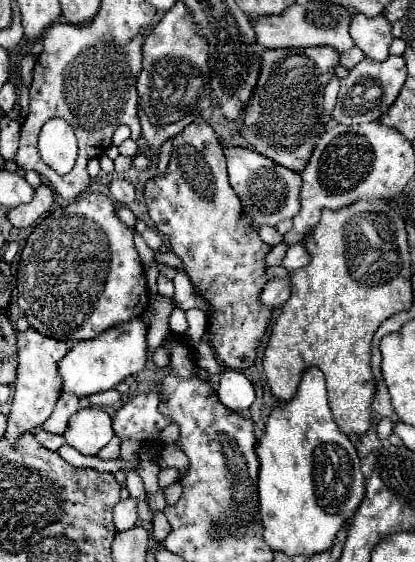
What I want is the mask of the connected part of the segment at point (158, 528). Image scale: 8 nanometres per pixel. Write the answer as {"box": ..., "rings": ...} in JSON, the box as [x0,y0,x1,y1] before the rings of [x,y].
{"box":[153,510,169,542],"rings":[[[161,510],[153,512],[153,516],[155,516],[153,518],[153,538],[161,542],[169,534],[169,522],[167,522],[167,518],[165,518],[165,514]]]}

